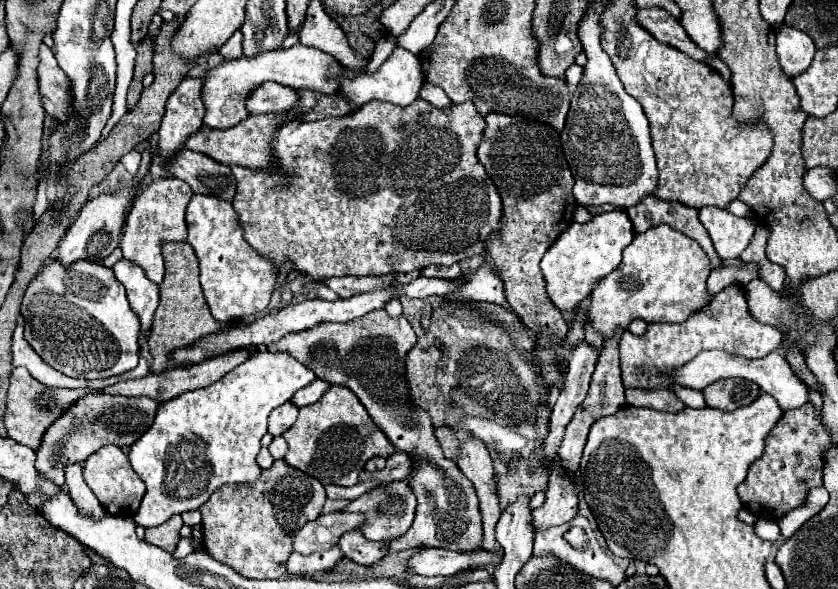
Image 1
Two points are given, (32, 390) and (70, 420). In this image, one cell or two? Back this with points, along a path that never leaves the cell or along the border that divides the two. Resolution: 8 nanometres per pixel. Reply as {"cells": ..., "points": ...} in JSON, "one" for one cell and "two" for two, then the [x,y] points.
{"cells":"two","points":[[36,451],[40,447],[45,431],[67,410],[69,405],[72,405],[77,399],[83,398],[85,395],[97,393]]}

